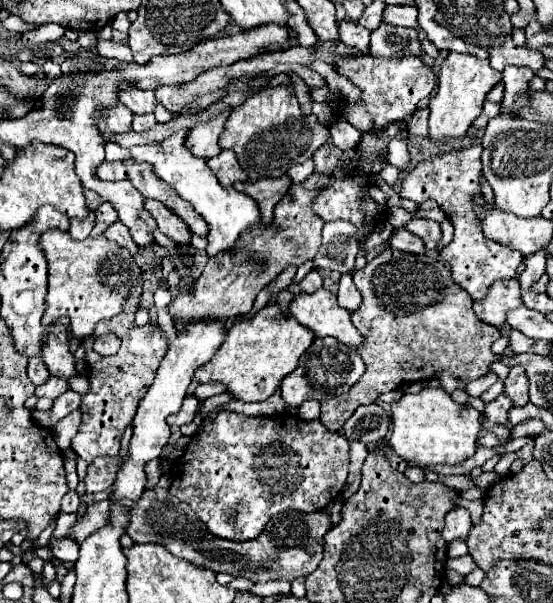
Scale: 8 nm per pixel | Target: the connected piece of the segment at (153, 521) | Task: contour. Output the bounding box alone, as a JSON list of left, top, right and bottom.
[120,477,332,583]

